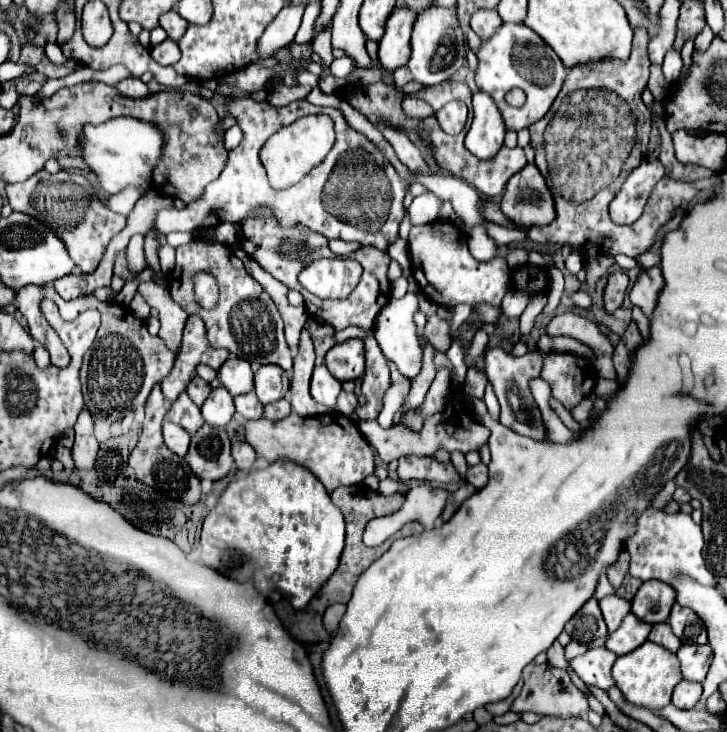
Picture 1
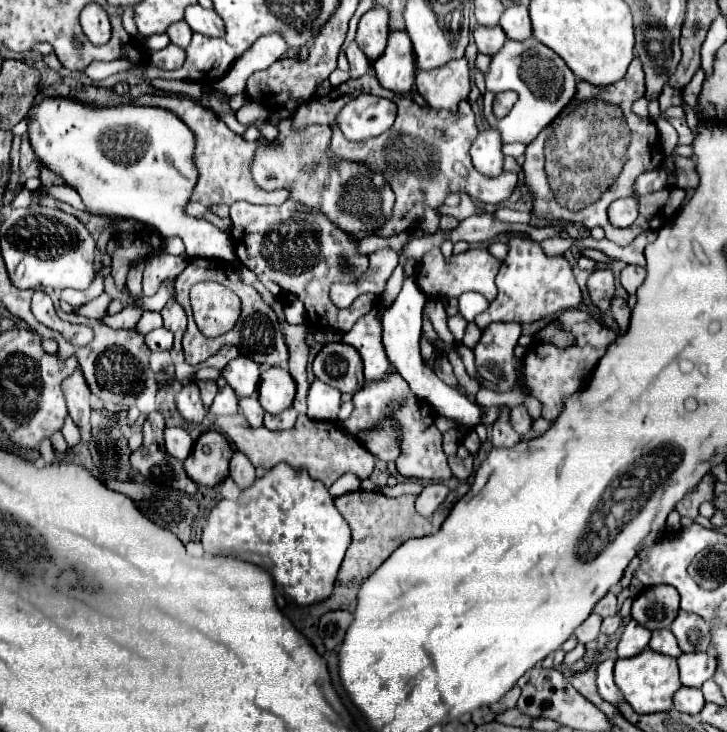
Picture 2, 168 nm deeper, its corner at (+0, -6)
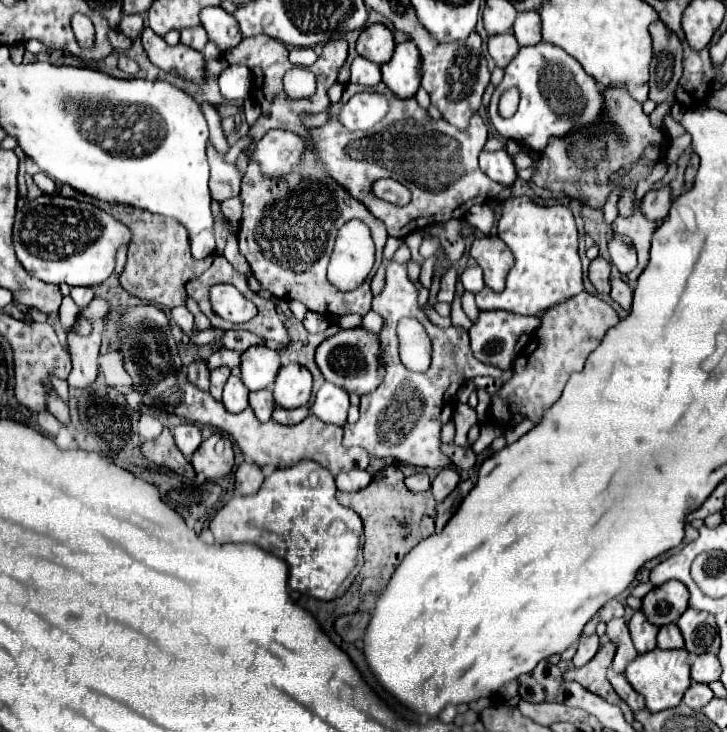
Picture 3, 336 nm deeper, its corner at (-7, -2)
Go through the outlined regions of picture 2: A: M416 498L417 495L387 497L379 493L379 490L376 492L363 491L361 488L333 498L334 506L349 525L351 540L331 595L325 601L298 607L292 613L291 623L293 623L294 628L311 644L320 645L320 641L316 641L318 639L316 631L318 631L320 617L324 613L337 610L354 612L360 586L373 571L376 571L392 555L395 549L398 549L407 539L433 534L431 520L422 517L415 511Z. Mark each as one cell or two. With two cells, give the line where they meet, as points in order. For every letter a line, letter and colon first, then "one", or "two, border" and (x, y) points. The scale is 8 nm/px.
A: one

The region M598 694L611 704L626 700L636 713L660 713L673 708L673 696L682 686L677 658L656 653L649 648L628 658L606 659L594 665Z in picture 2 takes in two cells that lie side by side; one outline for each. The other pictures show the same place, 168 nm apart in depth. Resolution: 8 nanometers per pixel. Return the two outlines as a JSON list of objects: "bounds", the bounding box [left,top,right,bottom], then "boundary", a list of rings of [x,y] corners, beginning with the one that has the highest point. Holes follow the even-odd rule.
[{"bounds":[613,648,683,715],"boundary":[[[649,648],[634,657],[618,658],[615,661],[613,676],[624,700],[632,706],[636,713],[641,715],[672,709],[674,693],[683,687],[680,682],[677,658],[656,653]]]},{"bounds":[594,659,624,704],"boundary":[[[606,659],[606,661],[602,661],[600,664],[596,663],[596,665],[594,665],[595,680],[600,697],[608,701],[608,703],[618,704],[624,700],[624,697],[614,680],[614,667],[614,659]]]}]

